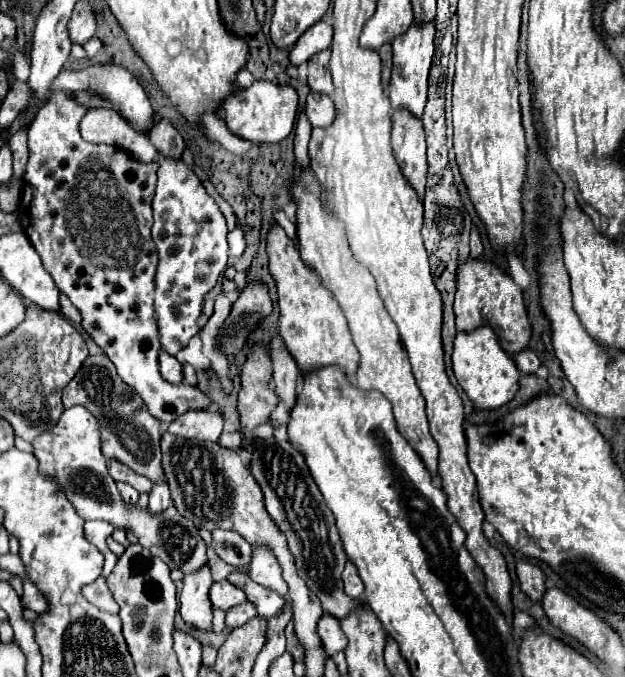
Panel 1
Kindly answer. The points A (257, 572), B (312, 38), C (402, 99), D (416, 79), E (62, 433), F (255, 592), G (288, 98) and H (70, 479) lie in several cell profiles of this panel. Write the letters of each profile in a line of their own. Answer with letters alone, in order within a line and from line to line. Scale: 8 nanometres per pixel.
A
B
C D
E H
F
G

